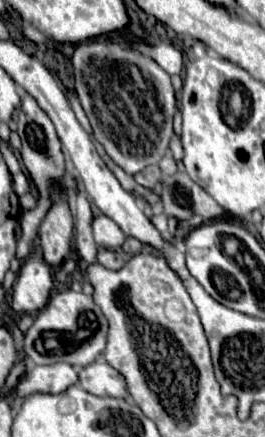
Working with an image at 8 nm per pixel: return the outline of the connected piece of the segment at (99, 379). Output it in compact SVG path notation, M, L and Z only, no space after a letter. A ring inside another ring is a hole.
M97 360L79 372L79 386L95 396L125 398L127 388L123 376L105 360Z

